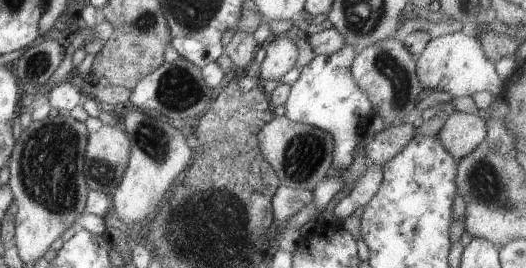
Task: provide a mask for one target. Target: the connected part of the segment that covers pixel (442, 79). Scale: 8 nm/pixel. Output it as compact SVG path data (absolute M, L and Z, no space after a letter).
M462 31L430 38L418 54L415 74L418 82L425 86L425 92L441 90L452 97L470 97L483 90L492 97L497 97L503 92L503 82L499 79L494 65L485 58L480 41L463 34Z

